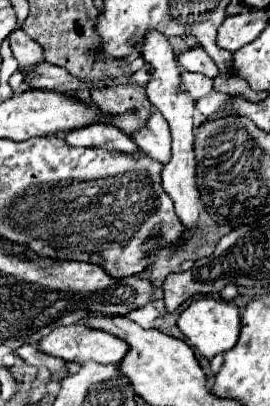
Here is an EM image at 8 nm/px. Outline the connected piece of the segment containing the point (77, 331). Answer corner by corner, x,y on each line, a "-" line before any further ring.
76,323
68,327
56,327
50,335
40,339
38,349
46,355
64,359
66,363
84,365
94,361
102,365
116,365
120,363
120,357
126,355
128,345
110,333

